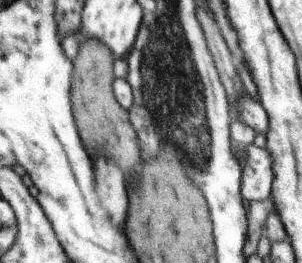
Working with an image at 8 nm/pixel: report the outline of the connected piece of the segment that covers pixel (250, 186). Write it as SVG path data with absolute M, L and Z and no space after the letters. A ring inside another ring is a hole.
M251 144L245 148L246 165L242 173L242 196L247 201L267 202L274 186L273 160L270 151Z

